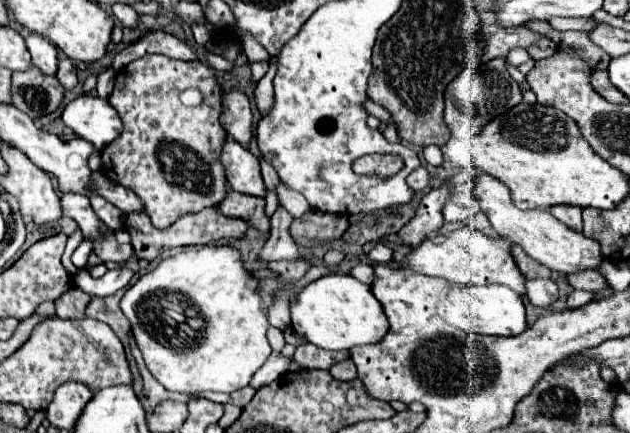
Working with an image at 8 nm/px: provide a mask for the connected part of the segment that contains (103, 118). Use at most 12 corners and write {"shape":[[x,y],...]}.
{"shape":[[72,99],[62,121],[96,149],[114,141],[122,121],[106,99]]}

